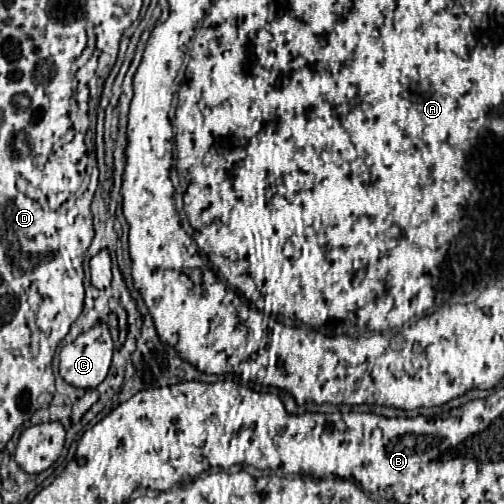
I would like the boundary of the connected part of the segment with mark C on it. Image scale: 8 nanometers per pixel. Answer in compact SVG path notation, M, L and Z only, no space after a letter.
M99 324L83 332L73 344L61 348L59 374L75 388L97 388L109 370L113 356L113 340L109 330Z

